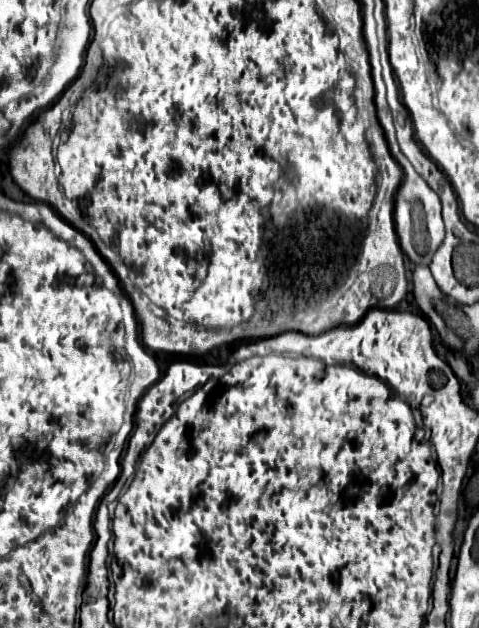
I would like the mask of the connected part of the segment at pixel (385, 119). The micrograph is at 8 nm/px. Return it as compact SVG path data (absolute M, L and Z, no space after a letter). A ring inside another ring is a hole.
M383 93L375 95L375 105L377 105L377 117L379 117L379 121L385 129L389 151L397 159L397 163L401 165L401 169L405 173L405 179L403 179L403 183L399 187L399 193L397 193L397 199L395 199L395 227L397 227L399 245L413 265L429 267L431 257L435 255L435 251L439 249L439 245L445 239L445 225L443 225L443 219L441 219L441 201L439 201L439 195L423 181L423 177L413 169L409 159L401 153L401 149L397 145L397 139L395 139L395 127L393 127L391 111L389 111L389 105L387 105L387 99L383 97Z

